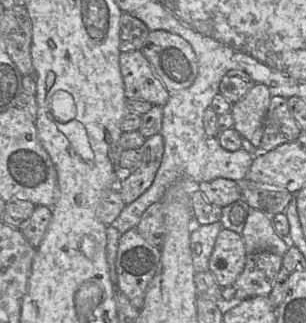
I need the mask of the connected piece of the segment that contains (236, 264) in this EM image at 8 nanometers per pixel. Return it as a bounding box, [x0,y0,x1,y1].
[209,229,246,288]

